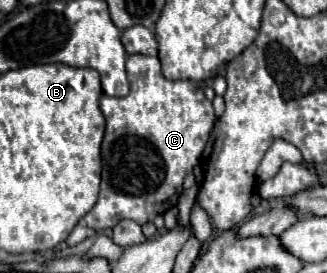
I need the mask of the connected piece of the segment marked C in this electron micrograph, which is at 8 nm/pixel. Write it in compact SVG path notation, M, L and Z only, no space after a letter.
M134 54L134 56L128 56L126 60L126 72L128 72L128 80L130 80L130 94L124 97L110 97L105 94L102 95L100 100L100 110L106 118L106 134L104 134L104 140L102 140L102 186L100 186L100 196L98 196L98 202L96 206L84 216L86 224L94 230L104 230L104 228L114 228L120 220L134 220L136 224L144 224L144 222L152 222L156 214L162 214L166 212L168 208L174 208L174 204L178 202L180 194L182 194L182 182L186 178L188 172L192 172L194 166L200 164L200 154L208 142L208 136L210 136L210 130L216 122L216 114L214 114L214 108L212 108L212 102L206 100L204 92L200 86L196 86L192 80L166 80L160 72L160 60L157 56L145 56L141 54Z

